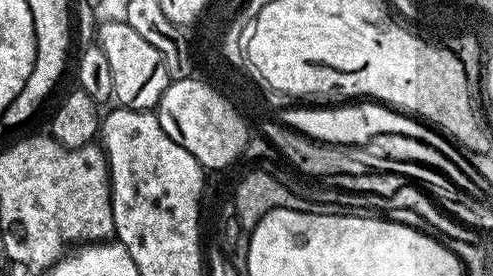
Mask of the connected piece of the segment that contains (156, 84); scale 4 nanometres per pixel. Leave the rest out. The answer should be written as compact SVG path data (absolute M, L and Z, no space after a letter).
M123 18L111 20L108 24L100 26L97 47L105 50L105 58L109 58L109 71L113 74L114 99L124 108L132 108L142 112L158 109L161 94L165 94L173 77L167 73L165 62L161 58L161 54L157 54L156 48L149 46L149 42L145 42L145 38L141 38L141 34L137 34L137 30L133 30L133 26L129 26L126 19Z

